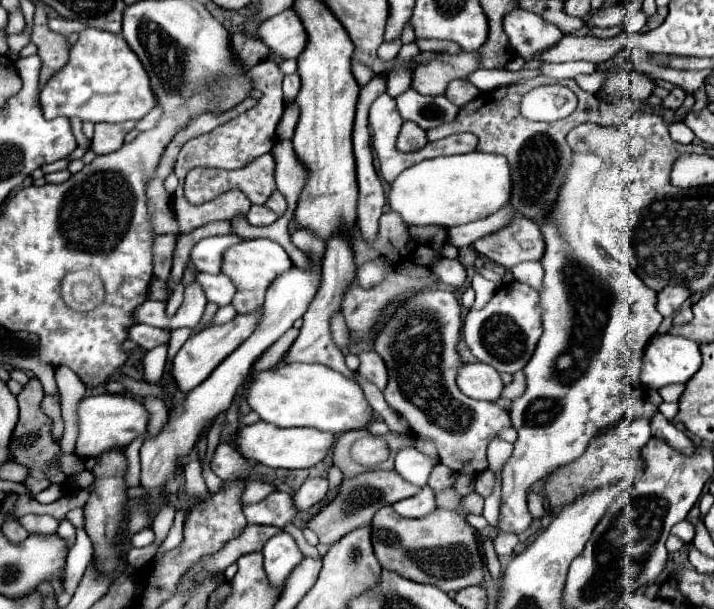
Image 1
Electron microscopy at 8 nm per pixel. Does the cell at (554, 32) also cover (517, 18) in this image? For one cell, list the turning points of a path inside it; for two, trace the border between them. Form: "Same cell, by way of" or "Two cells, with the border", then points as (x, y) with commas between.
Same cell, by way of (545, 36), (528, 25)

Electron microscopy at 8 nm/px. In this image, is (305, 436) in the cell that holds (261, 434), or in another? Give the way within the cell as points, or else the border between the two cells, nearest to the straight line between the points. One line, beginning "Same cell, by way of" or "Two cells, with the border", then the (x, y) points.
Same cell, by way of (282, 436)

